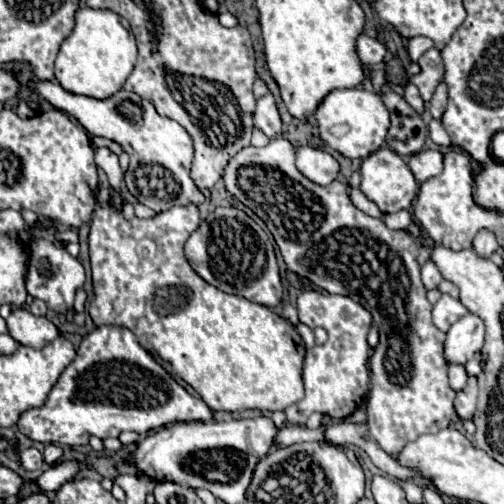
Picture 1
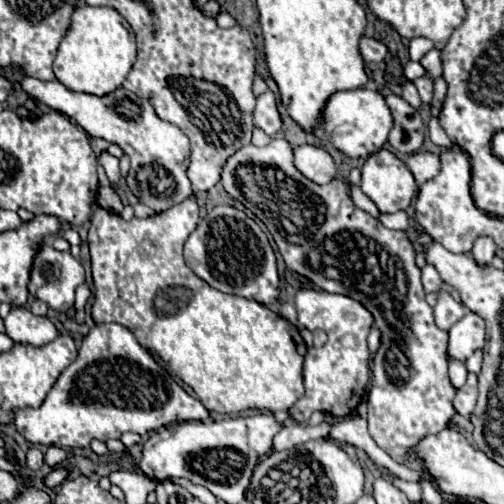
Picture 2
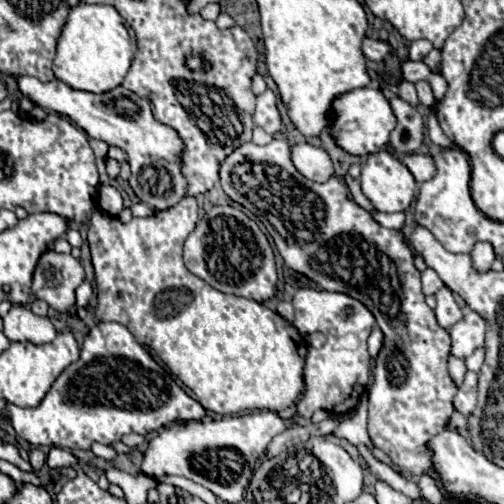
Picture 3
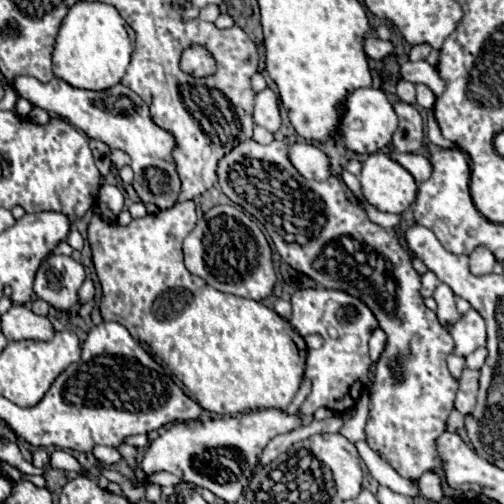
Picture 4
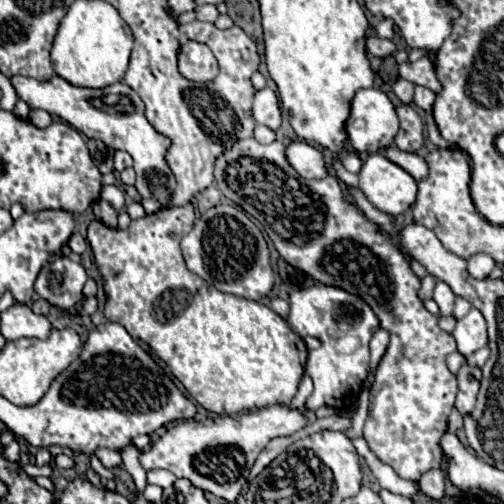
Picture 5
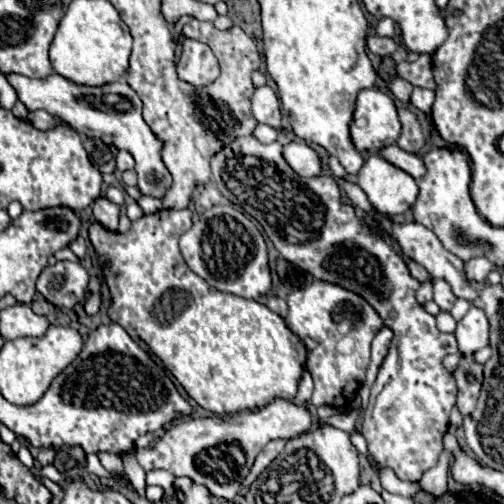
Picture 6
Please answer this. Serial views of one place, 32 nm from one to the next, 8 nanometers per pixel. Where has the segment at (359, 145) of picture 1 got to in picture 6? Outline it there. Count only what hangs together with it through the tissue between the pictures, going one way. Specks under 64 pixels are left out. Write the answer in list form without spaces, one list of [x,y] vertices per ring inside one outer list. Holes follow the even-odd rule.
[[[362,90],[356,100],[350,136],[360,152],[376,154],[396,144],[400,136],[400,120],[394,100],[380,90]]]

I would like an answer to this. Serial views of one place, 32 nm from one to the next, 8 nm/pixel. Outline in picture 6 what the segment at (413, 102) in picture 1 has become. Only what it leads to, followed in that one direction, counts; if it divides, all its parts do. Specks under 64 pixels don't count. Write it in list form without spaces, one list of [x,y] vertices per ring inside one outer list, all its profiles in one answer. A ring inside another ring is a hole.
[[[394,78],[392,82],[390,82],[390,92],[394,94],[394,98],[398,98],[400,102],[408,102],[410,100],[410,92],[412,92],[412,84],[410,82],[406,82],[404,78]]]

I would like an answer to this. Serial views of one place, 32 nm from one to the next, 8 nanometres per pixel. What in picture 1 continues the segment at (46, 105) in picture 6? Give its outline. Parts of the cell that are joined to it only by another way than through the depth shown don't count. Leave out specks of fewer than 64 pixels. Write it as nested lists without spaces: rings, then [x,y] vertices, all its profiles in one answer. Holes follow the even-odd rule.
[[[30,80],[26,86],[28,86],[28,90],[36,92],[42,100],[46,100],[56,110],[62,110],[68,116],[76,118],[90,136],[102,136],[102,138],[119,143],[122,149],[130,155],[132,165],[129,165],[129,168],[130,166],[140,166],[140,164],[160,164],[162,168],[166,168],[172,174],[174,182],[178,184],[178,190],[168,190],[162,198],[140,194],[140,202],[144,202],[146,206],[154,208],[156,212],[164,212],[172,206],[180,206],[180,204],[188,204],[188,202],[200,204],[204,200],[204,196],[200,194],[200,190],[194,186],[194,182],[190,178],[190,164],[192,164],[190,136],[178,122],[174,122],[170,118],[162,118],[148,100],[144,100],[138,94],[128,92],[128,90],[118,90],[108,100],[96,100],[90,96],[72,94],[72,92],[64,90],[58,82]]]

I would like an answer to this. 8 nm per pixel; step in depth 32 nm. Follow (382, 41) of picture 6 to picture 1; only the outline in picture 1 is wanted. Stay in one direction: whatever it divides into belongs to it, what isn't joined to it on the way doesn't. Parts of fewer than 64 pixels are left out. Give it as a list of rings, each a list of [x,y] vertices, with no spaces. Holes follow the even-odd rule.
[[[358,36],[356,50],[362,64],[378,64],[384,60],[384,54],[386,54],[386,46],[370,36]]]

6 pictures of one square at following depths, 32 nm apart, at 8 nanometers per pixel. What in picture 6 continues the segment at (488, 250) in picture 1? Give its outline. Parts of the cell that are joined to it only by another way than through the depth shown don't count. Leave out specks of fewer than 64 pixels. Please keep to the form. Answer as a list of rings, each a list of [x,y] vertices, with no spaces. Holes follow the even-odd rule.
[[[472,258],[472,260],[466,262],[466,276],[468,276],[468,280],[482,282],[482,280],[488,278],[492,268],[494,266],[486,258]]]

